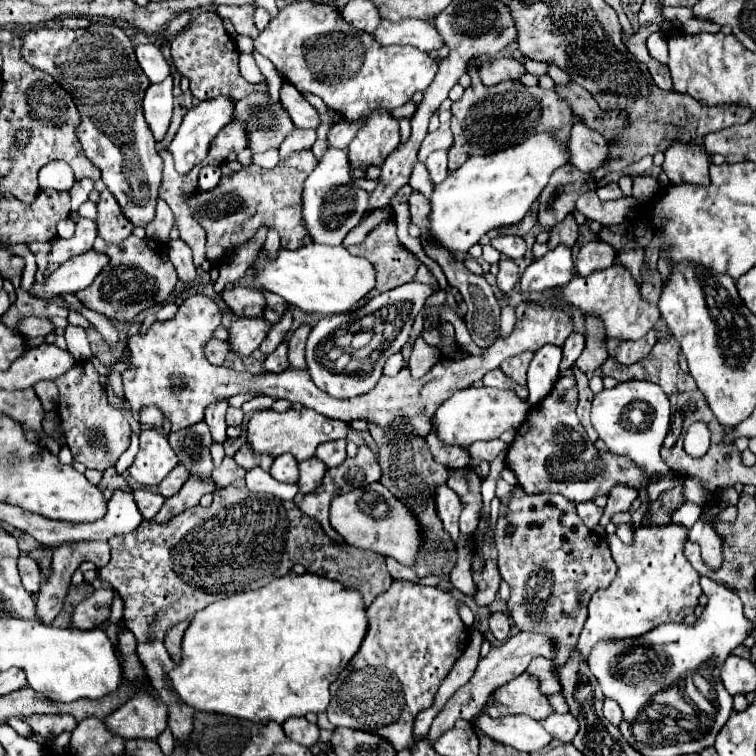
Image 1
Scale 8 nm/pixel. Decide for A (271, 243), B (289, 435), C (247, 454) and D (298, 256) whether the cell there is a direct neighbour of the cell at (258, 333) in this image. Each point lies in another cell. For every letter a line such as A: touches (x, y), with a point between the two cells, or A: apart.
A: apart
B: apart
C: apart
D: apart

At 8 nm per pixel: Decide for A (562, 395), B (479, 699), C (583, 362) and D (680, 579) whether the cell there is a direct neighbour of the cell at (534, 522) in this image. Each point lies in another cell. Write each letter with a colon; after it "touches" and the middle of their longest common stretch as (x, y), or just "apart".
A: touches (546, 492)
B: touches (543, 634)
C: apart
D: touches (599, 588)

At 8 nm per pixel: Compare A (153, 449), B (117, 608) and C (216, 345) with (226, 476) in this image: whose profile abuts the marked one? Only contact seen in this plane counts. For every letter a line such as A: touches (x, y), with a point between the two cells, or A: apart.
A: apart
B: apart
C: apart

